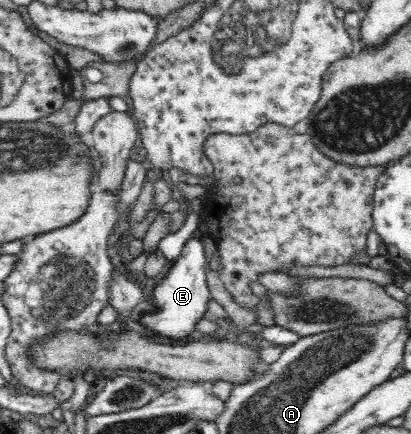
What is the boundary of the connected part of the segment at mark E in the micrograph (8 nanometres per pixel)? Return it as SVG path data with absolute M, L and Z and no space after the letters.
M193 232L184 242L180 256L173 262L167 275L157 284L152 293L151 305L153 310L145 312L141 319L145 321L145 327L155 329L159 335L167 337L187 337L193 329L193 323L203 319L207 311L207 302L210 299L210 291L206 282L207 257L205 257L205 241L201 236L195 236Z

